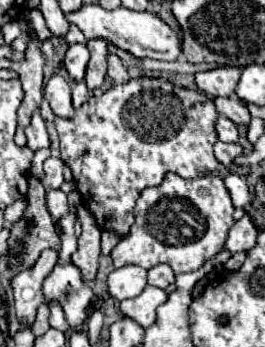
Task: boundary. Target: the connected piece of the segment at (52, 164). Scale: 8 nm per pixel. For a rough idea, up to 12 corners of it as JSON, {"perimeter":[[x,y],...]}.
{"perimeter":[[61,158],[43,162],[45,190],[55,190],[63,184]]}

